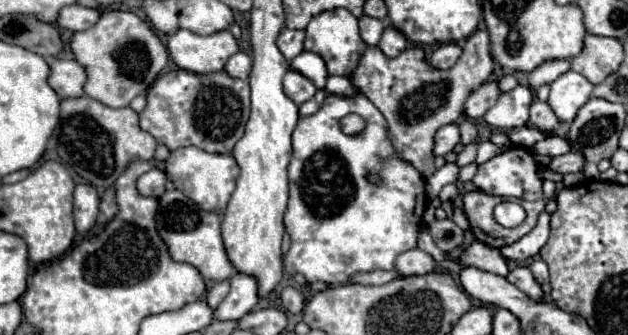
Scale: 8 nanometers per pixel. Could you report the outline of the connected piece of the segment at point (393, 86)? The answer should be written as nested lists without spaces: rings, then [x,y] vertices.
[[[478,29],[468,37],[462,57],[452,69],[432,69],[418,45],[408,47],[394,59],[386,57],[378,47],[368,47],[350,79],[384,115],[390,127],[390,139],[400,155],[414,163],[424,177],[430,177],[436,171],[432,153],[436,129],[454,123],[462,115],[466,97],[490,77],[492,69],[494,61],[490,55],[488,31]]]

